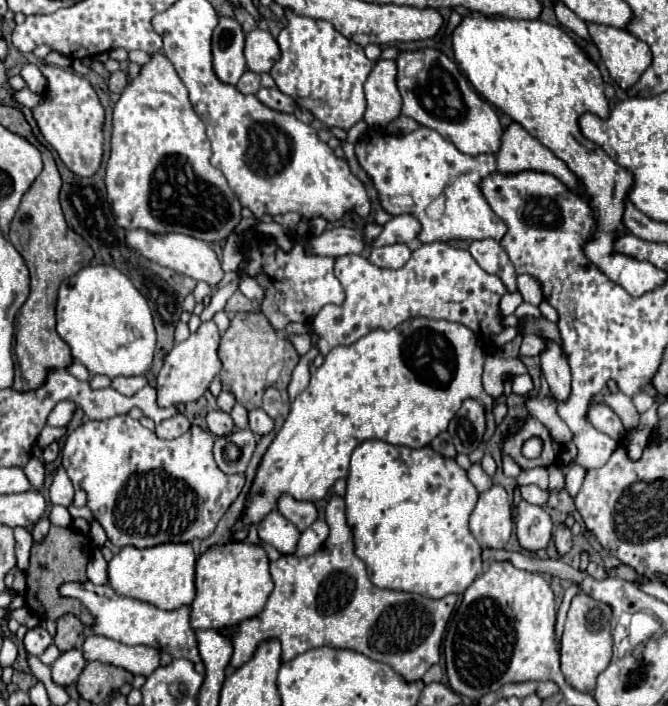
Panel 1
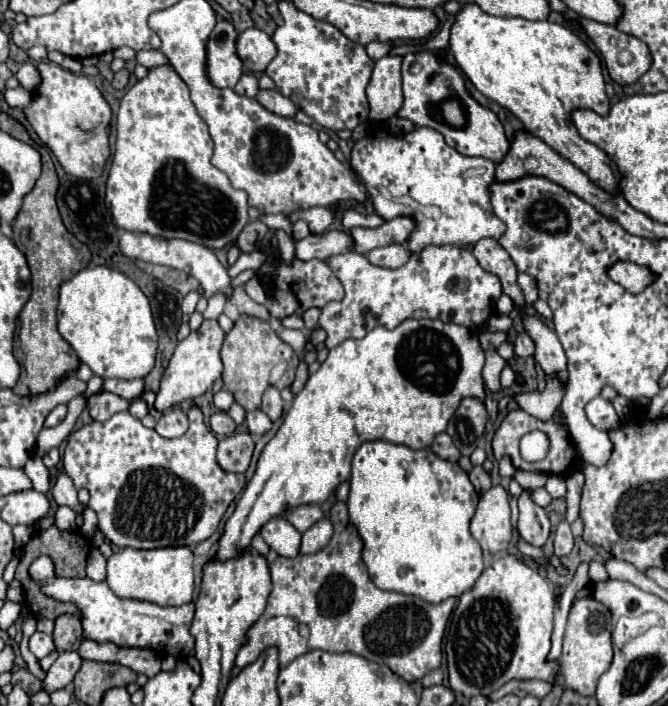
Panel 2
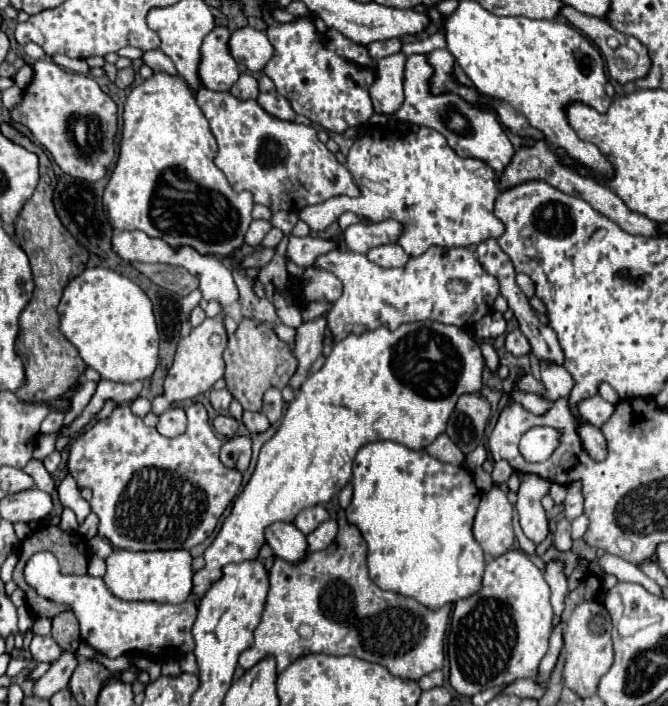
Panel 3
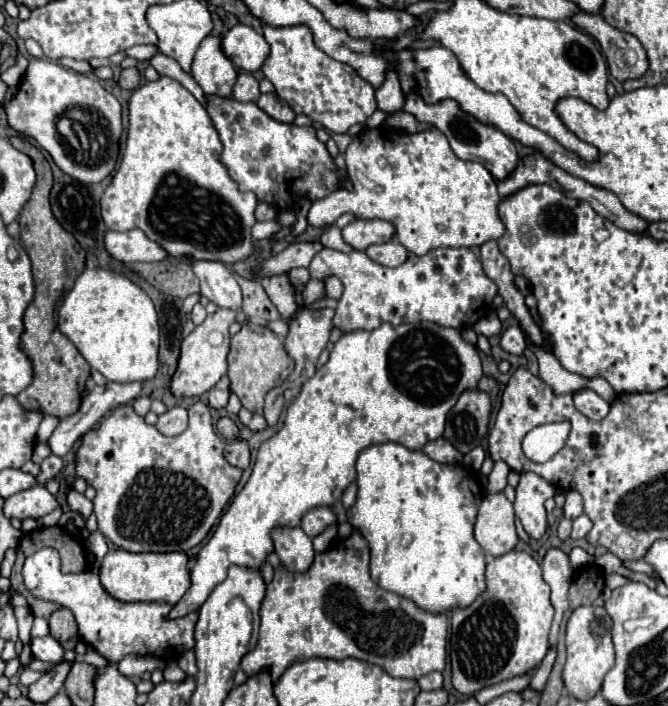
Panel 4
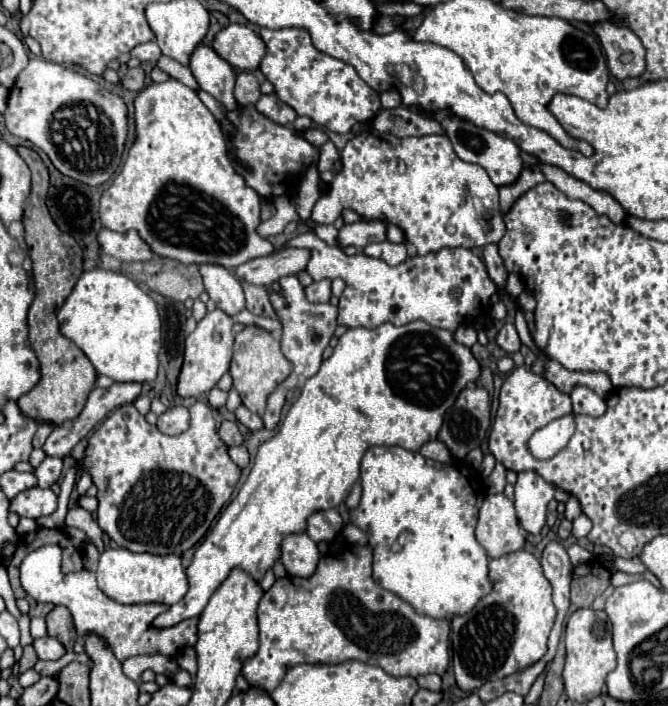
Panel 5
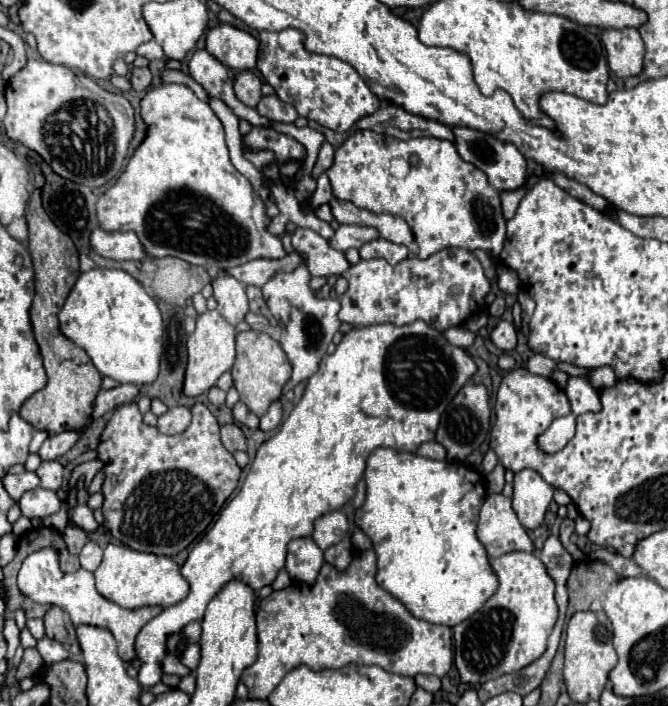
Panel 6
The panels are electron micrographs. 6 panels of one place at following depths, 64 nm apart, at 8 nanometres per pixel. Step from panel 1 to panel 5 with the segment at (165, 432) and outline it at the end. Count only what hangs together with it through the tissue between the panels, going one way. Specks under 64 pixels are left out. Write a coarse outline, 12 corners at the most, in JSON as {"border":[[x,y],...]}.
{"border":[[184,406],[168,408],[158,416],[158,430],[168,436],[188,428]]}

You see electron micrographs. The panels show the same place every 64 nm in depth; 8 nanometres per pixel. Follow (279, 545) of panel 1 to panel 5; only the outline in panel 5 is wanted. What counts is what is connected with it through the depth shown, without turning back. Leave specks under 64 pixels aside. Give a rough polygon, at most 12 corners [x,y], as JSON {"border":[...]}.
{"border":[[306,532],[282,538],[290,576],[314,574],[320,552]]}

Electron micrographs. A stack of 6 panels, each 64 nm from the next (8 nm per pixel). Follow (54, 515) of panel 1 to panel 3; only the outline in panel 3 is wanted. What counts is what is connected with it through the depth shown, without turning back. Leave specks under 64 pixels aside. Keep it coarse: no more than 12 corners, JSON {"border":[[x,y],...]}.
{"border":[[70,508],[62,510],[60,524],[64,532],[76,532],[78,522]]}

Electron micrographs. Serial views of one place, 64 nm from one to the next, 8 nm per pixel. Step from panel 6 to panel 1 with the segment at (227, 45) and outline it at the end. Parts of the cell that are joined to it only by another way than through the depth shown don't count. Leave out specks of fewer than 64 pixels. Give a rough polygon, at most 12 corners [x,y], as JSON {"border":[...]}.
{"border":[[252,30],[244,48],[248,70],[270,72],[280,58],[276,38]]}

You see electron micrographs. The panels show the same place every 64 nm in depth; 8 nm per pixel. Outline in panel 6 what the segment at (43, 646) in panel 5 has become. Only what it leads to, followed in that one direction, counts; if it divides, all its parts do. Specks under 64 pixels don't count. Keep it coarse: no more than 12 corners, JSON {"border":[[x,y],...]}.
{"border":[[40,638],[36,650],[46,664],[62,662],[68,650],[50,638]]}

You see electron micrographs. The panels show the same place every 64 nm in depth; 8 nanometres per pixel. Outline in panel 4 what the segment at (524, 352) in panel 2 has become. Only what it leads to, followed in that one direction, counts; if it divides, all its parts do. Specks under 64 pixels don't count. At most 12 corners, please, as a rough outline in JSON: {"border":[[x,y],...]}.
{"border":[[520,326],[502,332],[500,346],[520,356],[526,350],[524,332]]}

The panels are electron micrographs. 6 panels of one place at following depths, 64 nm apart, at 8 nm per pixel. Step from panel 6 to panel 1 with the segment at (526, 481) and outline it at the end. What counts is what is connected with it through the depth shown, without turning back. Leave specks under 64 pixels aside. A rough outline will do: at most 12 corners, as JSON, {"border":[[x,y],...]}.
{"border":[[522,500],[516,536],[528,552],[546,550],[550,516]]}

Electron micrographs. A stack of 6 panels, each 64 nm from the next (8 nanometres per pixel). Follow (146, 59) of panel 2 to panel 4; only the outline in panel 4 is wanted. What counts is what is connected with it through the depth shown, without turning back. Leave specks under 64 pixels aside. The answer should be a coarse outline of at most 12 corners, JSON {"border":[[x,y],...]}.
{"border":[[158,52],[150,58],[158,74],[178,80],[204,102],[202,88],[192,74],[178,66],[174,58]]}

